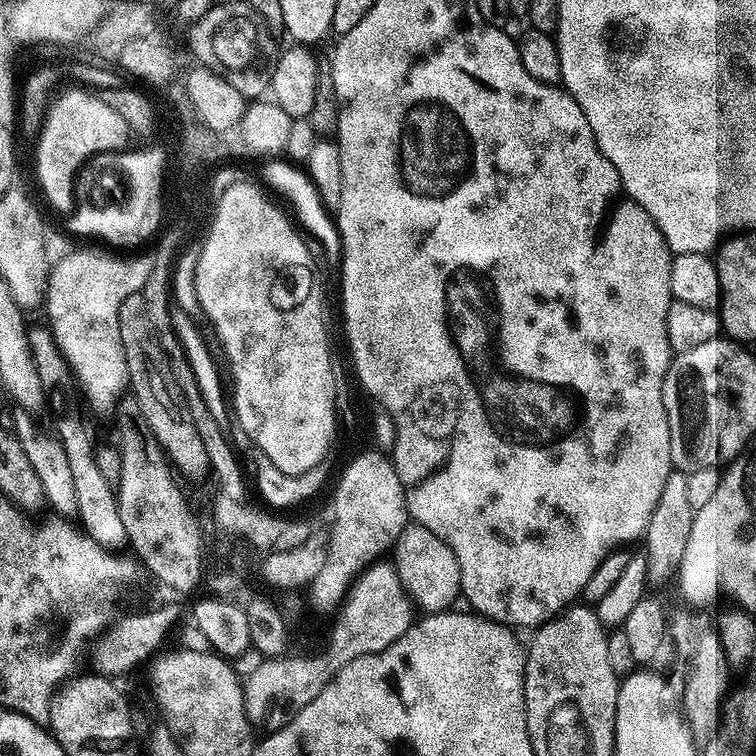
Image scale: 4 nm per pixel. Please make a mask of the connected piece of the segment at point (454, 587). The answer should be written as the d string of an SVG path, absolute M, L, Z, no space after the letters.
M409 522L396 540L395 552L396 573L417 609L425 608L423 611L428 614L447 612L455 605L452 603L456 599L461 599L458 558L454 558L454 550L450 550L450 546L446 546L438 534L426 530L426 526Z

